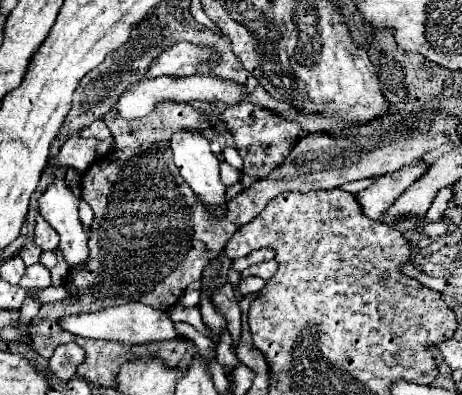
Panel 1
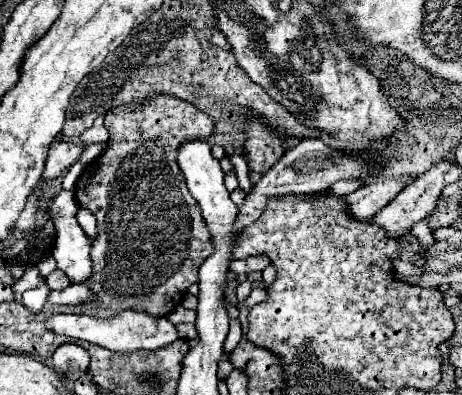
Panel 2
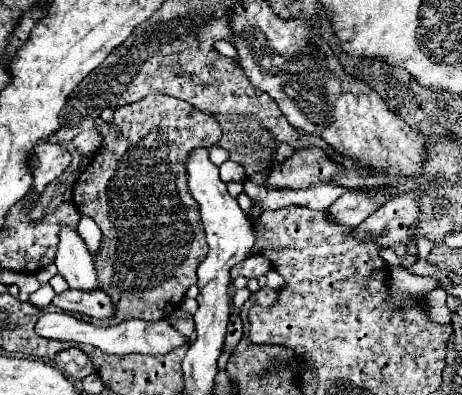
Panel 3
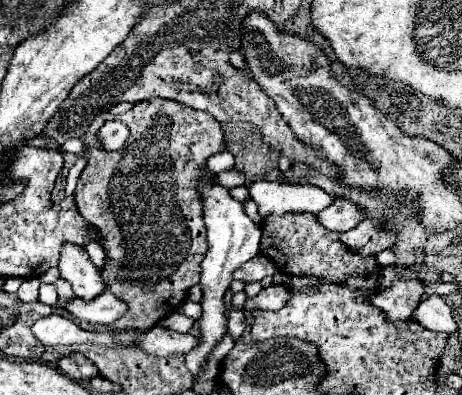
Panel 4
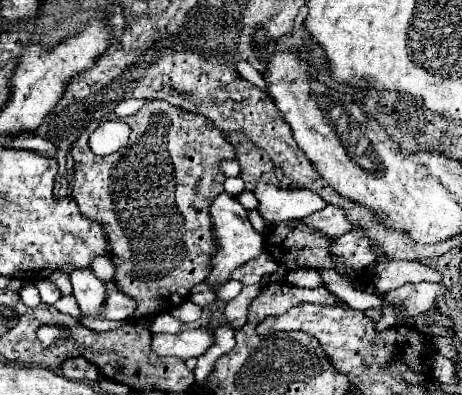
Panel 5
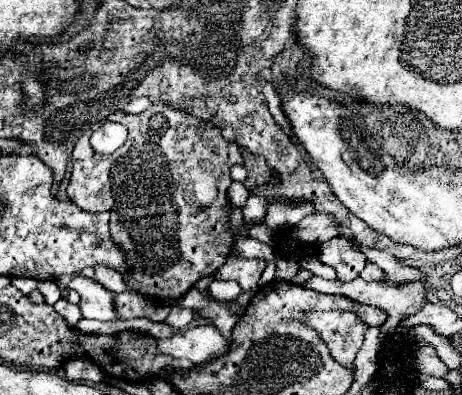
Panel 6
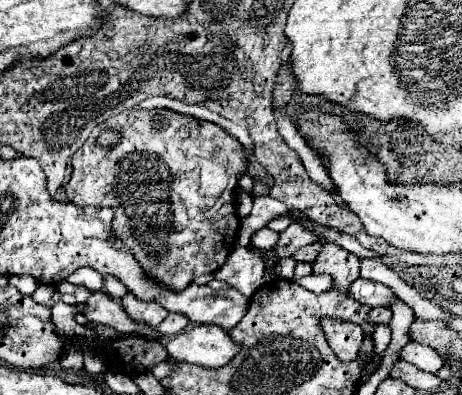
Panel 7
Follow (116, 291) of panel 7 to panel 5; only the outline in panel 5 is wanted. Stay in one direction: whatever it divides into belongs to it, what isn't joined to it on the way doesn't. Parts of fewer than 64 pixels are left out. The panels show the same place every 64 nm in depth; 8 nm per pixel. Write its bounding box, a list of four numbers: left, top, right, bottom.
[90,256,114,282]

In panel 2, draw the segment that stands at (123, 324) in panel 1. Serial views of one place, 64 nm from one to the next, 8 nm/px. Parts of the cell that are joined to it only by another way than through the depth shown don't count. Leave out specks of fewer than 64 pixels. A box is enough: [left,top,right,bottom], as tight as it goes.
[46,310,178,352]

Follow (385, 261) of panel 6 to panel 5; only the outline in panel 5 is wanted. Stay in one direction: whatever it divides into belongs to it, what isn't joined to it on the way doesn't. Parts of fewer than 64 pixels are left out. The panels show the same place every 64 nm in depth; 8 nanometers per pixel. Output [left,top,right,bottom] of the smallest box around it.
[376,260,442,292]

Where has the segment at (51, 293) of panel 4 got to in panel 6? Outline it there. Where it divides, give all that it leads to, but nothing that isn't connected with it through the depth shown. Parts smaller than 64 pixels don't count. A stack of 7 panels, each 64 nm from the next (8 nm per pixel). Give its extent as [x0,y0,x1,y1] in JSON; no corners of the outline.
[38,282,60,304]

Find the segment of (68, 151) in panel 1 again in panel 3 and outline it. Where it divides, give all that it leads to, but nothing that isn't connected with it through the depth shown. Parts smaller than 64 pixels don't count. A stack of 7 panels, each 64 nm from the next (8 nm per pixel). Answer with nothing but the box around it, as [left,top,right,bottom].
[26,144,70,198]

